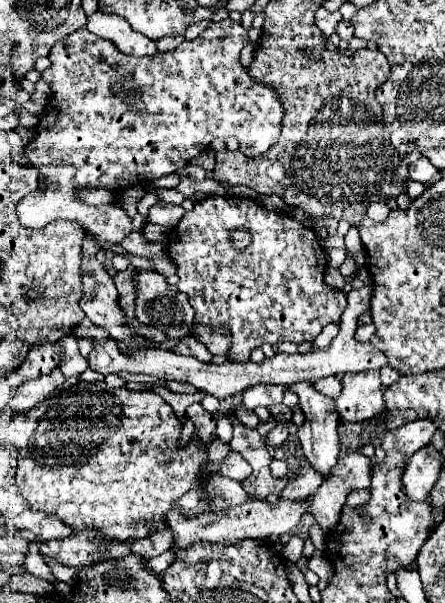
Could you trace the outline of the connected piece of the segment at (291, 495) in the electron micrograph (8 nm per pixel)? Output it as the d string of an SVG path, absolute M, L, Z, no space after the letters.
M303 461L299 475L281 491L279 499L283 499L283 501L309 501L317 493L321 483L323 483L323 477L319 477L319 473L315 473L315 469L311 469L307 465L307 461Z

